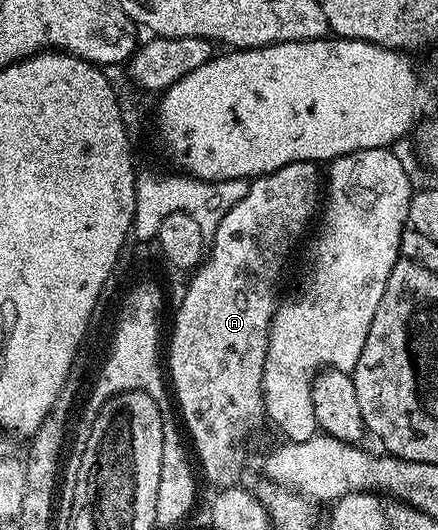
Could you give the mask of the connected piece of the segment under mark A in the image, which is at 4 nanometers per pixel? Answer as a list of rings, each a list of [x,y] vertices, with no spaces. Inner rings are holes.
[[[293,162],[284,164],[284,168],[276,168],[276,172],[271,174],[261,174],[250,182],[248,192],[244,192],[244,198],[237,201],[236,205],[228,208],[224,212],[224,220],[216,228],[212,236],[212,241],[208,246],[208,253],[204,261],[189,275],[190,283],[186,286],[186,291],[182,294],[182,303],[178,306],[178,311],[174,314],[174,331],[170,334],[170,366],[168,362],[168,382],[172,387],[173,397],[176,399],[176,406],[182,409],[180,418],[186,421],[186,426],[190,429],[190,438],[194,441],[194,446],[198,449],[198,458],[202,461],[202,470],[215,482],[215,487],[225,488],[233,486],[239,481],[242,469],[246,466],[246,454],[242,451],[242,446],[238,441],[245,436],[249,430],[257,428],[264,422],[266,404],[262,395],[262,377],[264,376],[264,356],[268,348],[268,336],[270,335],[270,321],[274,311],[278,309],[280,295],[278,295],[278,281],[282,278],[282,269],[286,266],[286,257],[290,254],[290,249],[298,242],[298,237],[306,230],[306,225],[315,217],[320,206],[320,178],[318,182],[319,167],[312,162]]]

